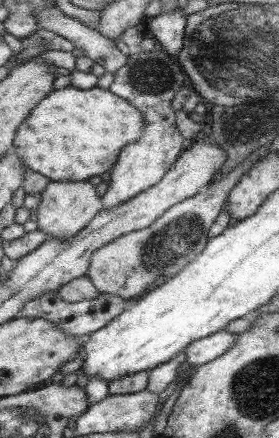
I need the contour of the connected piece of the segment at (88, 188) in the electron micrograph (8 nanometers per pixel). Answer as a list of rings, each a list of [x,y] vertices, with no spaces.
[[[89,180],[51,181],[45,192],[42,193],[42,206],[38,209],[39,230],[57,239],[76,237],[78,233],[83,232],[92,223],[92,220],[95,220],[99,213],[103,211],[102,197],[95,188]]]

